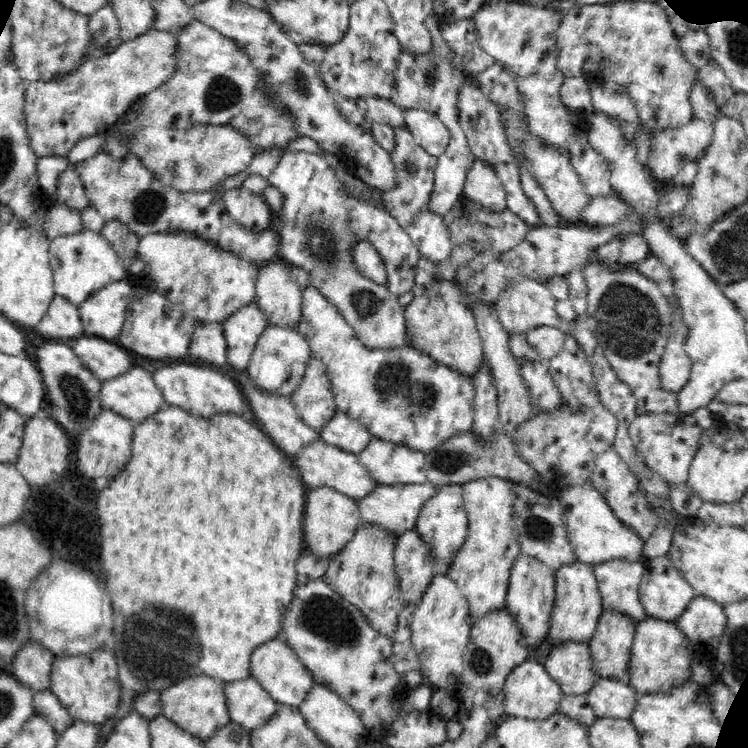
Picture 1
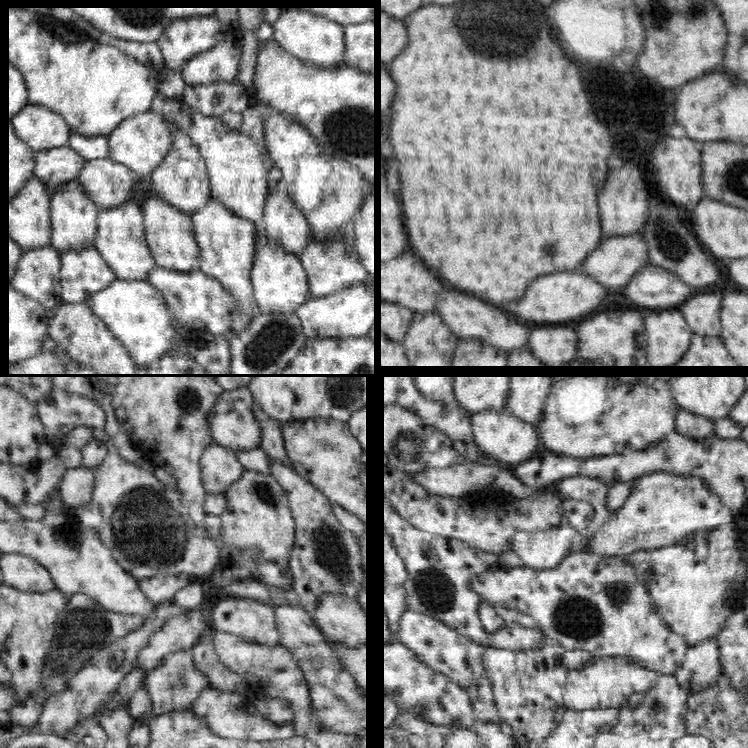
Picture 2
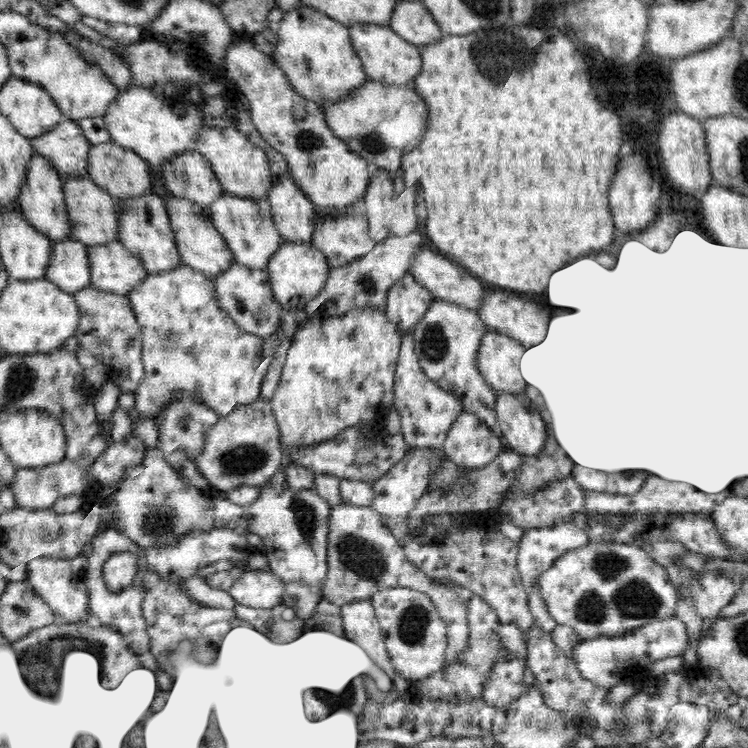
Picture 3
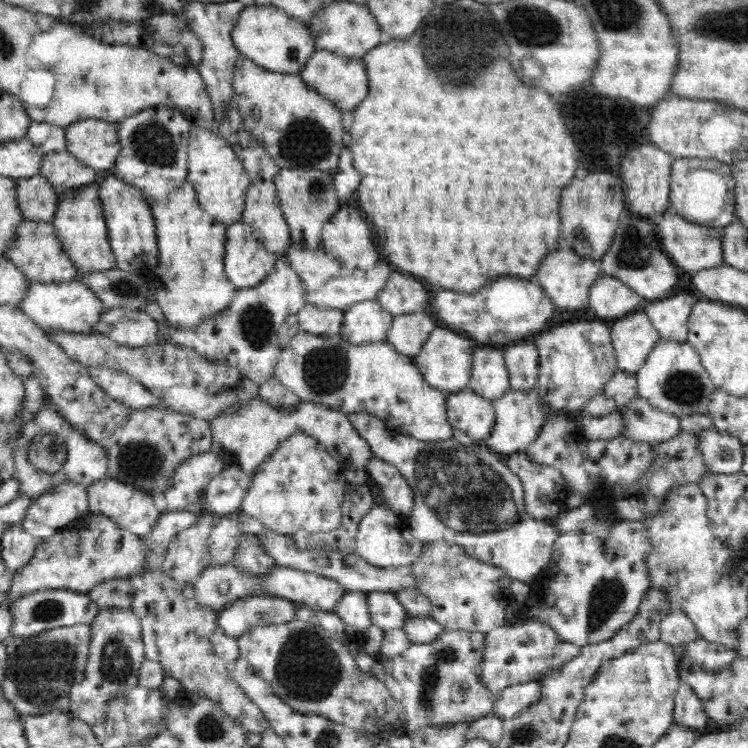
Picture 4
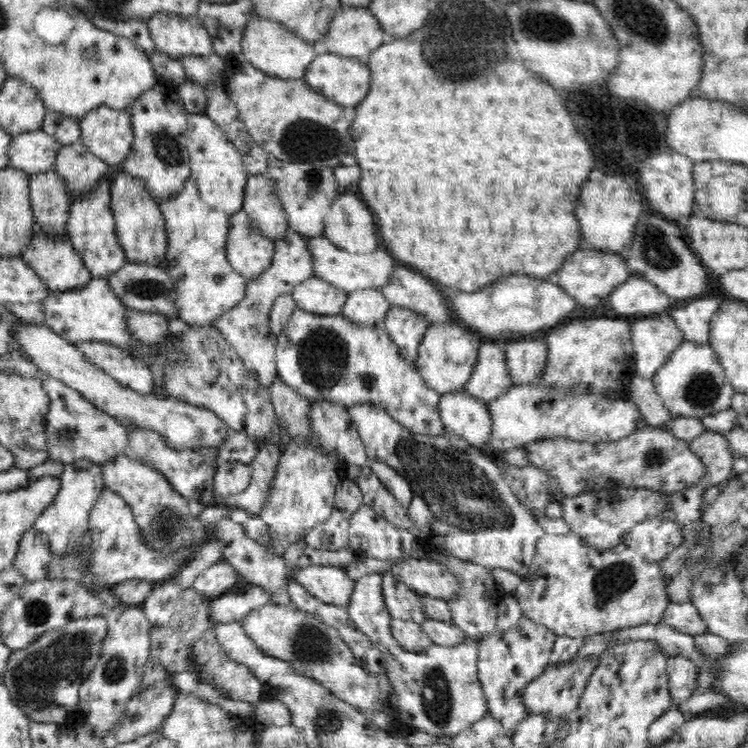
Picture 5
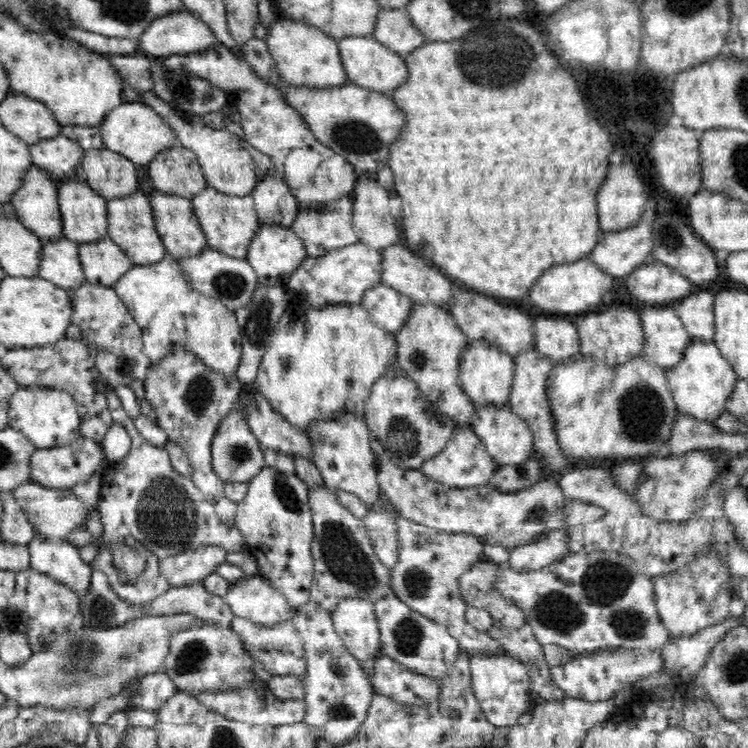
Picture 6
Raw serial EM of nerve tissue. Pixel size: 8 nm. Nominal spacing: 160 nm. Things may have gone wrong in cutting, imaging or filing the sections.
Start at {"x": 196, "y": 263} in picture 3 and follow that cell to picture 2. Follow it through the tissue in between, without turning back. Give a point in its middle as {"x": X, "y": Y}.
{"x": 169, "y": 233}

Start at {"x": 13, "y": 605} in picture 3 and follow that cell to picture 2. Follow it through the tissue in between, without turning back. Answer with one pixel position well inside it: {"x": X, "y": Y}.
{"x": 24, "y": 626}

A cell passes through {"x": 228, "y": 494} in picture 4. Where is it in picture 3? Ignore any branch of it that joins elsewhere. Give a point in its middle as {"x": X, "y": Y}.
{"x": 244, "y": 451}

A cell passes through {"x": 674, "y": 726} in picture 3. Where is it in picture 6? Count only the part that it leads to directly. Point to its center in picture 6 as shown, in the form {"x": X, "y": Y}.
{"x": 674, "y": 745}

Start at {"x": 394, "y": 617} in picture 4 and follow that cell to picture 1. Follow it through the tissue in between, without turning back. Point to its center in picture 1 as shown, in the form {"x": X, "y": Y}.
{"x": 415, "y": 168}

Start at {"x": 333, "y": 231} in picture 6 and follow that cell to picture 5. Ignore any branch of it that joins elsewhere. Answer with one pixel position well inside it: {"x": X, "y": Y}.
{"x": 247, "y": 326}

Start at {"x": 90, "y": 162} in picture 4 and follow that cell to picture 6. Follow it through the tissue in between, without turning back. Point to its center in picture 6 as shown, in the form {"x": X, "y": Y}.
{"x": 136, "y": 131}

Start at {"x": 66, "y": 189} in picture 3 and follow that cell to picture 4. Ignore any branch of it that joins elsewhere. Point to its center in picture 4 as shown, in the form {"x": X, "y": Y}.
{"x": 38, "y": 200}

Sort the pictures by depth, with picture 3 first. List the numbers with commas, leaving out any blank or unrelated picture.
3, 6, 2, 1, 5, 4

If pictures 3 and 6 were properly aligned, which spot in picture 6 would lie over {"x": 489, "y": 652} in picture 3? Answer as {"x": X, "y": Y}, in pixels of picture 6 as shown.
{"x": 491, "y": 663}

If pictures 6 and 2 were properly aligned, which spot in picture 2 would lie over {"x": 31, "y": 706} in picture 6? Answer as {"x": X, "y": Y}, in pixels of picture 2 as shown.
{"x": 17, "y": 720}

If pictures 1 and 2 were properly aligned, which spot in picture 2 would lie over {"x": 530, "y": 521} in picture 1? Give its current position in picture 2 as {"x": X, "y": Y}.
{"x": 185, "y": 304}

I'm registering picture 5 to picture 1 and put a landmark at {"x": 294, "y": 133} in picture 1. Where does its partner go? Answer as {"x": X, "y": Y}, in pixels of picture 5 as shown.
{"x": 541, "y": 570}

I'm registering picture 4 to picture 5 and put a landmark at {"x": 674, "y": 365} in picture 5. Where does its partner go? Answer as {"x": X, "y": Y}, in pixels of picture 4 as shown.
{"x": 660, "y": 362}

